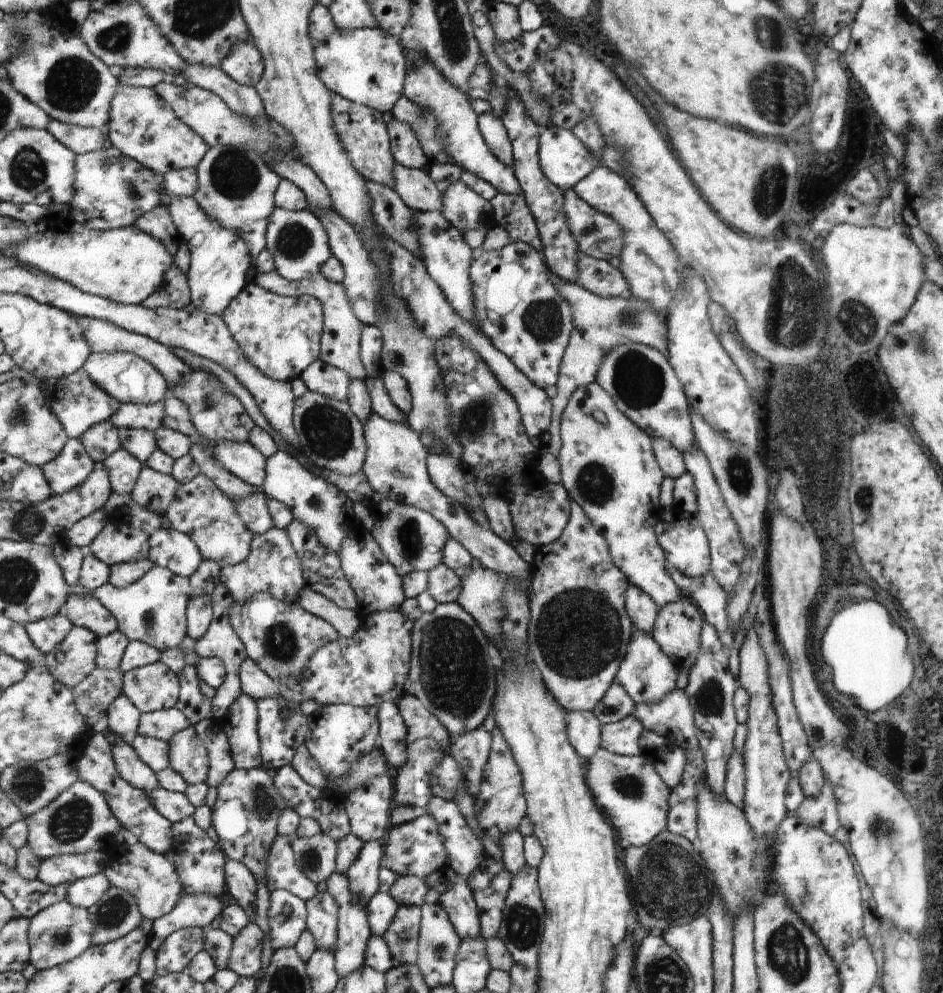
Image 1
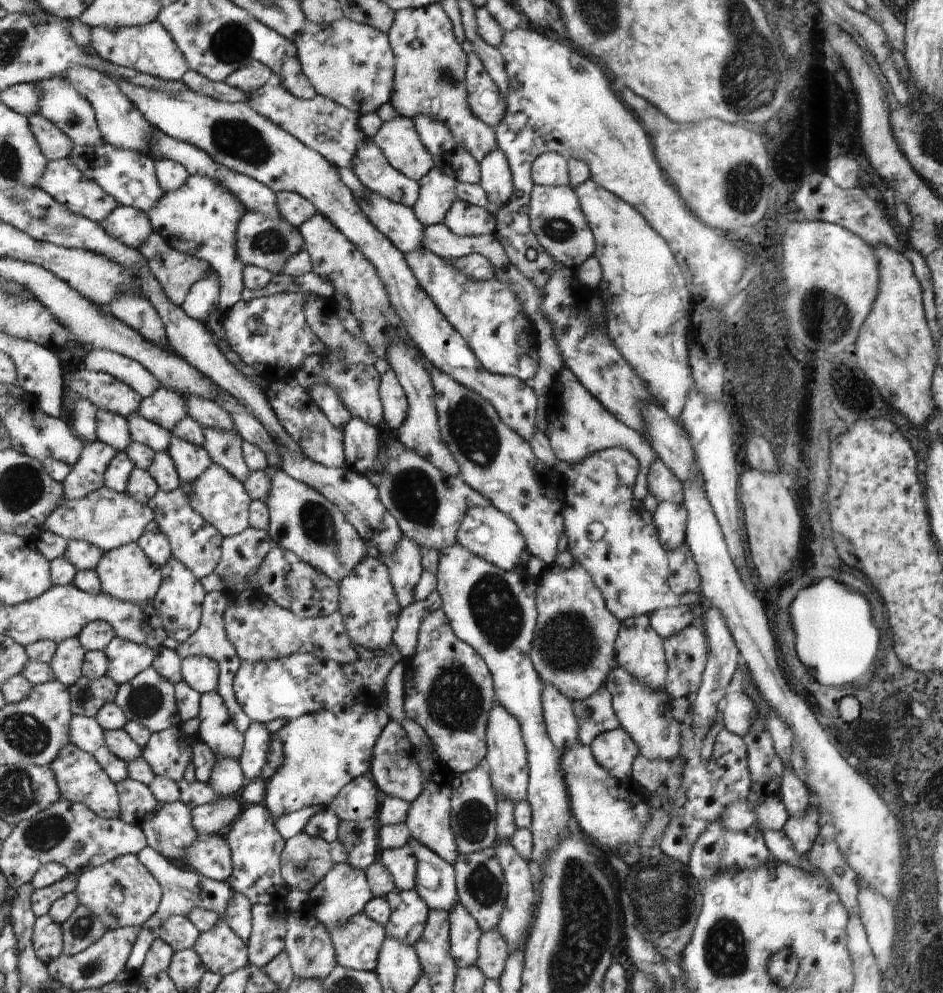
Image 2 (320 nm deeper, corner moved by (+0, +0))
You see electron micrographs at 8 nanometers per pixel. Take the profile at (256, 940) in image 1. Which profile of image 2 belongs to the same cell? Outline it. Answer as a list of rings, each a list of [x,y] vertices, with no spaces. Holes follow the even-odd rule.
[[[220,918],[216,926],[201,932],[193,948],[207,971],[221,977],[249,964],[247,943]]]

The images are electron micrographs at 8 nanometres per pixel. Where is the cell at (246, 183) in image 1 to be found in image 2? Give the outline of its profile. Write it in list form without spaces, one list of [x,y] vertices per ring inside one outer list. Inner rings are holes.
[[[199,174],[189,175],[180,188],[165,192],[163,198],[145,212],[153,233],[159,234],[183,253],[208,262],[212,272],[219,278],[217,306],[222,312],[240,302],[240,294],[245,288],[242,276],[245,264],[237,255],[236,232],[246,212],[244,205],[220,181]]]

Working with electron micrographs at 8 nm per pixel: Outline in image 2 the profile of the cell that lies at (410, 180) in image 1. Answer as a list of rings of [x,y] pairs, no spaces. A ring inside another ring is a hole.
[[[366,138],[358,148],[352,170],[366,190],[378,193],[396,204],[413,208],[418,200],[418,181],[409,179],[404,173],[392,168],[382,149],[370,138]]]

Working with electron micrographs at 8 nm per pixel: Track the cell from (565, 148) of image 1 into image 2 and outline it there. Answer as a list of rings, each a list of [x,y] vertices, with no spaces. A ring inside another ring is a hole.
[[[554,151],[544,153],[534,160],[531,172],[534,185],[559,187],[569,184],[569,163]]]

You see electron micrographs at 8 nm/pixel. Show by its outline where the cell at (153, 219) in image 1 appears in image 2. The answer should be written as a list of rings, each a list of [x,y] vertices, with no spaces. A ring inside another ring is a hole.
[[[116,205],[111,214],[98,224],[106,234],[135,249],[153,234],[153,227],[146,213],[124,205]]]

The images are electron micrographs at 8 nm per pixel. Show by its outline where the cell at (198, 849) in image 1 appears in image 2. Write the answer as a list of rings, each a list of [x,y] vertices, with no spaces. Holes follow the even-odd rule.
[[[180,800],[159,804],[153,816],[138,826],[145,833],[150,848],[175,862],[183,860],[184,851],[198,838],[191,809]]]

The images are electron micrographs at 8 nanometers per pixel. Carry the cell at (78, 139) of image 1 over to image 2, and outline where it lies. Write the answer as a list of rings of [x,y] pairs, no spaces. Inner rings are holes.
[[[33,114],[28,117],[33,135],[37,137],[42,154],[48,162],[56,159],[66,159],[73,142],[55,124],[44,115]]]

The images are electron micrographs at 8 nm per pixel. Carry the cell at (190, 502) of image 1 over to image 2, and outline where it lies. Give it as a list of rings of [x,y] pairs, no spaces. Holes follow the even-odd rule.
[[[178,487],[176,491],[164,492],[158,489],[156,494],[147,502],[147,505],[153,510],[154,518],[158,529],[169,539],[169,545],[172,549],[172,558],[178,559],[198,580],[204,576],[216,572],[217,564],[221,560],[221,544],[225,537],[218,532],[214,525],[205,520],[205,517],[194,512],[189,503],[187,494]]]

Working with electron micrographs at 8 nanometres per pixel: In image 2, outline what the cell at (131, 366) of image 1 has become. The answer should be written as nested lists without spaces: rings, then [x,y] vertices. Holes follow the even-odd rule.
[[[92,349],[86,352],[84,364],[89,371],[110,373],[110,376],[124,381],[142,398],[152,395],[161,387],[161,381],[145,365],[108,349]]]

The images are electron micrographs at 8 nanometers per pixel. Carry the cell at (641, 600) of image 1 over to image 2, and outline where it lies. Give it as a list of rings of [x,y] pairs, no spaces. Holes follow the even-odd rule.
[[[648,615],[630,617],[621,622],[614,641],[615,659],[619,667],[629,672],[644,687],[652,691],[664,691],[667,681],[667,664],[663,638],[652,628]]]

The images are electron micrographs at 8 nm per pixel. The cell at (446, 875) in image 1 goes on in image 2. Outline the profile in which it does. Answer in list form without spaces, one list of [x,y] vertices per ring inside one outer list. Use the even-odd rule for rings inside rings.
[[[412,836],[409,845],[417,860],[415,891],[430,910],[449,913],[459,902],[453,865],[448,864],[442,857]]]

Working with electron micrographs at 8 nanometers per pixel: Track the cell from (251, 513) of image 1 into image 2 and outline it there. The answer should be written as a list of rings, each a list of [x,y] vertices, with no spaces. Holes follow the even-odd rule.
[[[212,463],[195,481],[184,483],[180,487],[189,497],[194,512],[205,517],[223,537],[236,536],[249,527],[249,504],[253,500],[245,486],[225,468]]]

